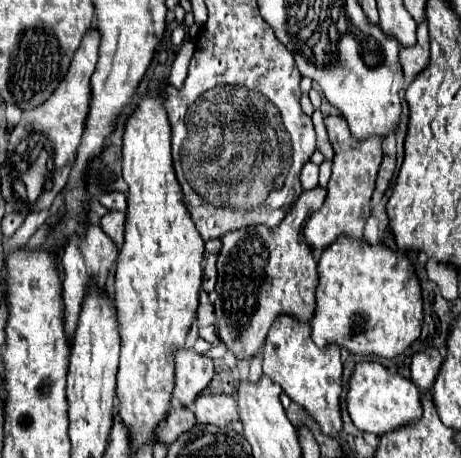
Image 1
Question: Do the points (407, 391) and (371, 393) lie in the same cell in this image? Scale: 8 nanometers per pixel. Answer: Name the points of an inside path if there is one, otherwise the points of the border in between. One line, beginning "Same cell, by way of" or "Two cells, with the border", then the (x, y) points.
Same cell, by way of (389, 392)

